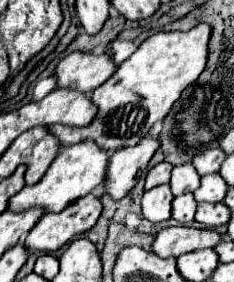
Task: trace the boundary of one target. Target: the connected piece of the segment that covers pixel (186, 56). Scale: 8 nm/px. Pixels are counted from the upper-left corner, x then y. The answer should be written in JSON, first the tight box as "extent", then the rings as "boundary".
{"extent":[49,23,211,153],"boundary":[[[199,23],[185,33],[173,31],[151,35],[101,87],[93,91],[93,103],[99,107],[99,113],[91,125],[51,125],[49,131],[59,137],[63,147],[81,143],[85,139],[93,139],[107,153],[137,145],[149,133],[153,123],[161,121],[169,113],[171,105],[181,97],[183,89],[197,81],[207,63],[209,37],[211,25],[207,23]]]}

